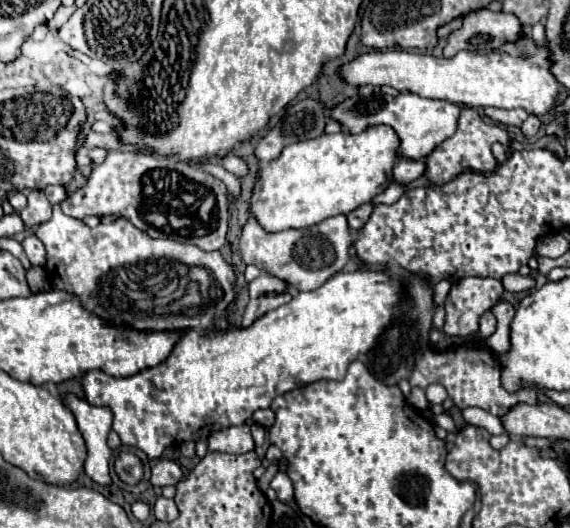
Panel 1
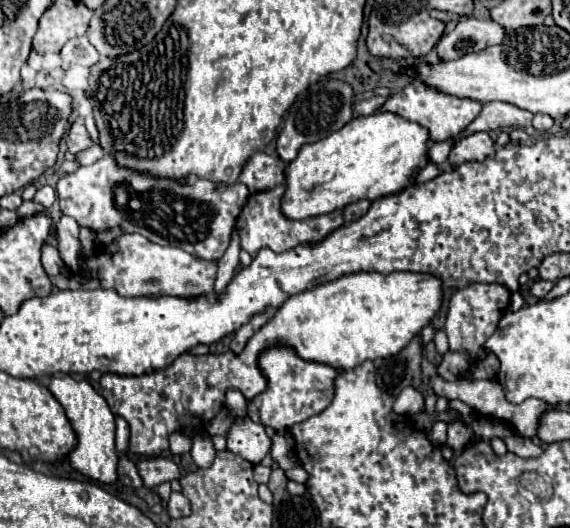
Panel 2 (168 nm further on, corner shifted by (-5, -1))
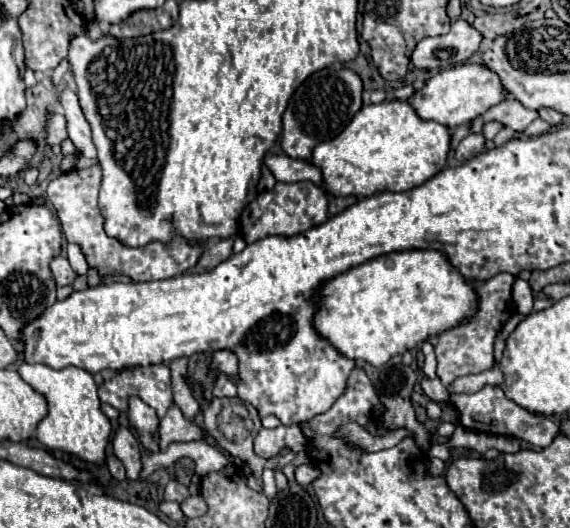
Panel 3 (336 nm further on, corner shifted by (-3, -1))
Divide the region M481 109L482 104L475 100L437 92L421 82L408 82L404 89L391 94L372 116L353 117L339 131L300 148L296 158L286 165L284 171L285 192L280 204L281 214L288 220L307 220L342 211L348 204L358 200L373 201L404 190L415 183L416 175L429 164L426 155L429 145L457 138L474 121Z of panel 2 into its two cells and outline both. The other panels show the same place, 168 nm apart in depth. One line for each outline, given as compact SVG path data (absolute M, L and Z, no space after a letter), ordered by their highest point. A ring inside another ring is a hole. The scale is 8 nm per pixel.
M408 82L404 89L391 94L375 113L390 112L415 122L428 130L431 143L447 142L457 138L474 121L482 109L482 104L475 100L462 99L457 96L437 92L421 82Z
M390 112L375 113L368 117L353 117L339 131L312 144L304 144L296 158L284 171L285 192L281 199L281 214L288 220L307 220L315 216L342 211L348 204L367 199L370 201L404 190L415 183L416 175L429 164L427 150L431 140L428 130Z

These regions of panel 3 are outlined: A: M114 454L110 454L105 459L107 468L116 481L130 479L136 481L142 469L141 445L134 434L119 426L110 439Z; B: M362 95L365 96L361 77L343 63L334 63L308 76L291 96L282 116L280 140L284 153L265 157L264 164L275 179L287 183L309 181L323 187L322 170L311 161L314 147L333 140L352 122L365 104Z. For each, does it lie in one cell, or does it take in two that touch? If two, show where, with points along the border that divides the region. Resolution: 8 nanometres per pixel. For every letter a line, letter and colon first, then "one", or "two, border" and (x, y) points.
A: two, border (114, 453), (124, 467), (127, 478)
B: two, border (284, 153), (297, 159), (310, 161)

